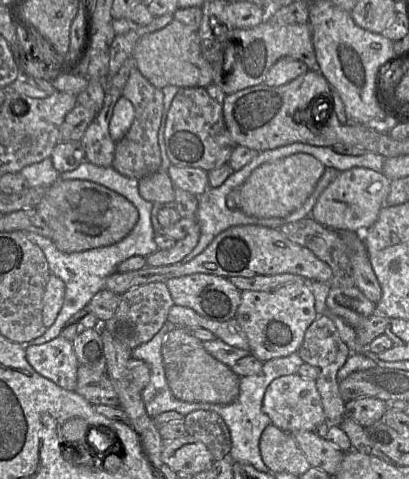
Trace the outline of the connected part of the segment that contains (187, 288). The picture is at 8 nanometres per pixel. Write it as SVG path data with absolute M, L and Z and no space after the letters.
M195 273L165 281L175 305L184 306L214 321L228 321L236 316L241 291L223 276Z

